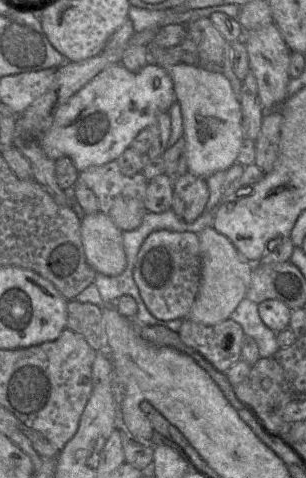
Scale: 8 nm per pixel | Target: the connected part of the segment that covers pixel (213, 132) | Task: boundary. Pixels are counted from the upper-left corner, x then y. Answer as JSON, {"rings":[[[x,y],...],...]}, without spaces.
{"rings":[[[178,63],[165,69],[170,75],[175,92],[175,101],[180,104],[186,141],[186,163],[189,172],[206,180],[217,171],[227,171],[237,163],[237,157],[244,140],[242,110],[230,82],[220,73],[207,71],[199,65]]]}

